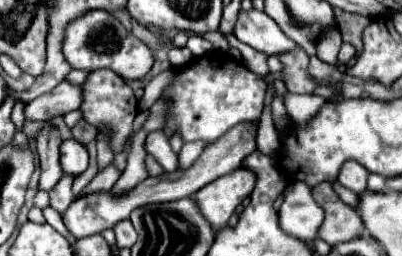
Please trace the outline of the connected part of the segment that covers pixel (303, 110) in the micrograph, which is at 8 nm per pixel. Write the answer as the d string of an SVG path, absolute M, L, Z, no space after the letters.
M290 91L284 93L286 111L298 123L306 123L312 115L316 115L316 111L320 109L322 103L324 103L324 99L318 95L294 95Z

